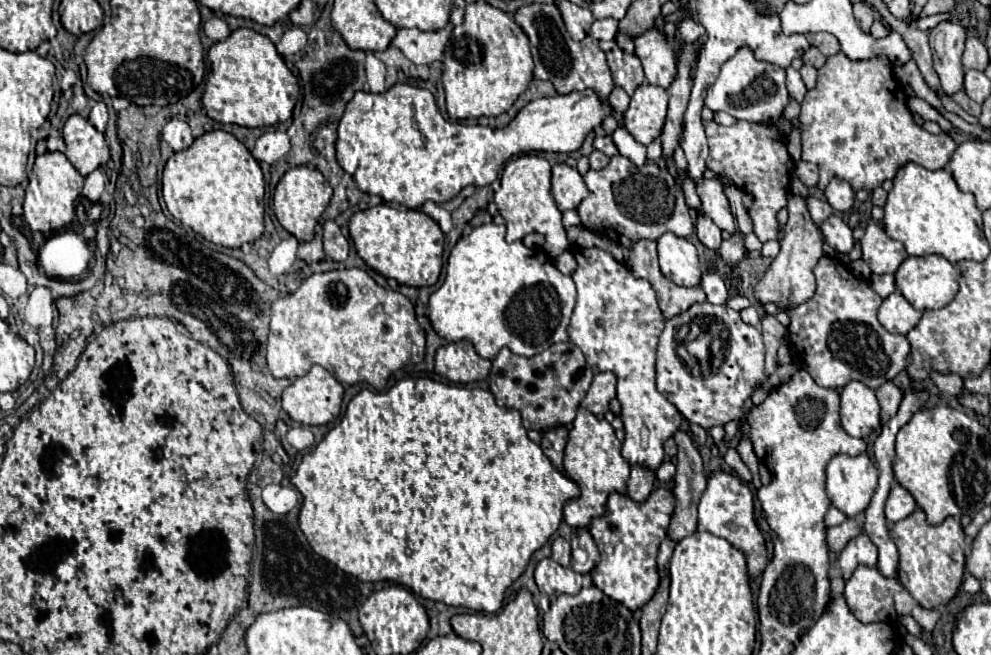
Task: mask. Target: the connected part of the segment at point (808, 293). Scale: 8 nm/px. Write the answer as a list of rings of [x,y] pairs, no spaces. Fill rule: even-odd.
[[[792,195],[788,201],[788,213],[790,213],[790,217],[784,227],[784,237],[780,241],[780,253],[774,257],[774,261],[766,269],[764,277],[754,287],[754,297],[760,305],[774,303],[780,311],[788,311],[788,309],[812,299],[812,295],[816,291],[816,279],[814,279],[812,269],[816,267],[818,259],[822,257],[820,229],[812,223],[806,201],[802,197]]]

